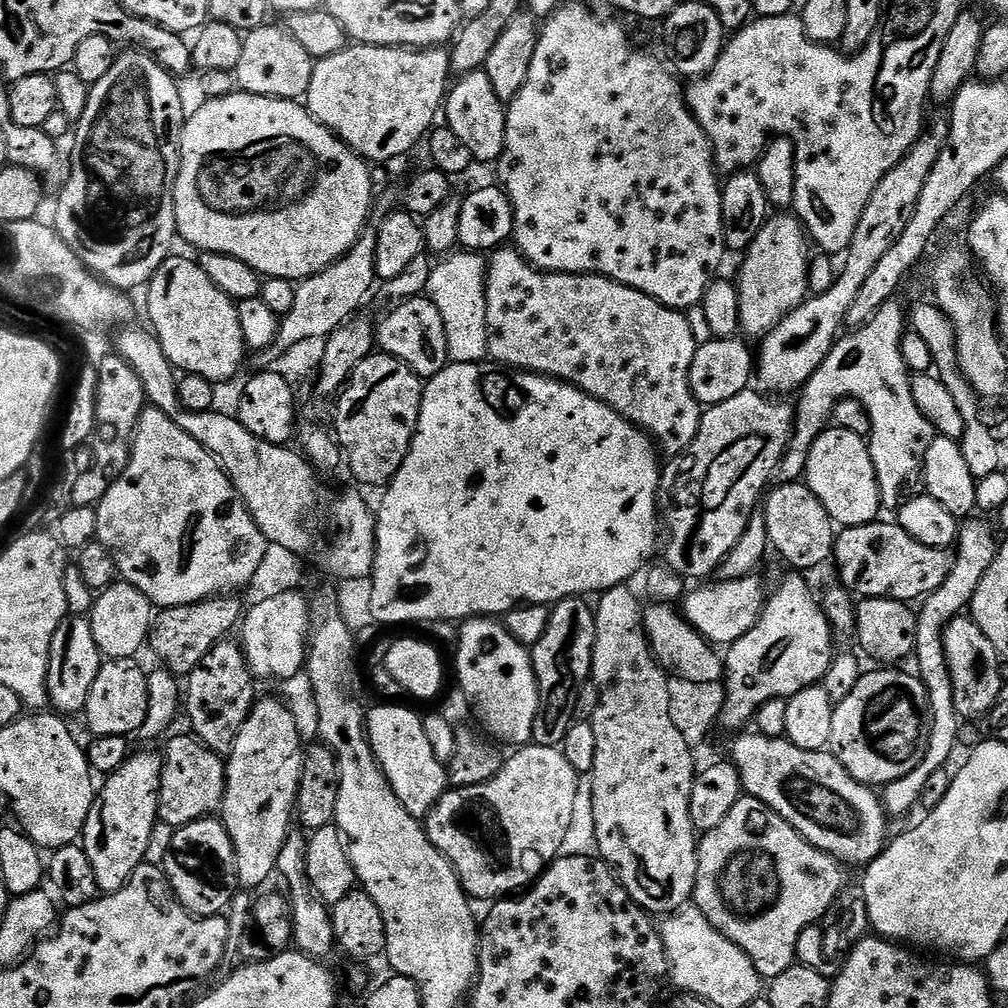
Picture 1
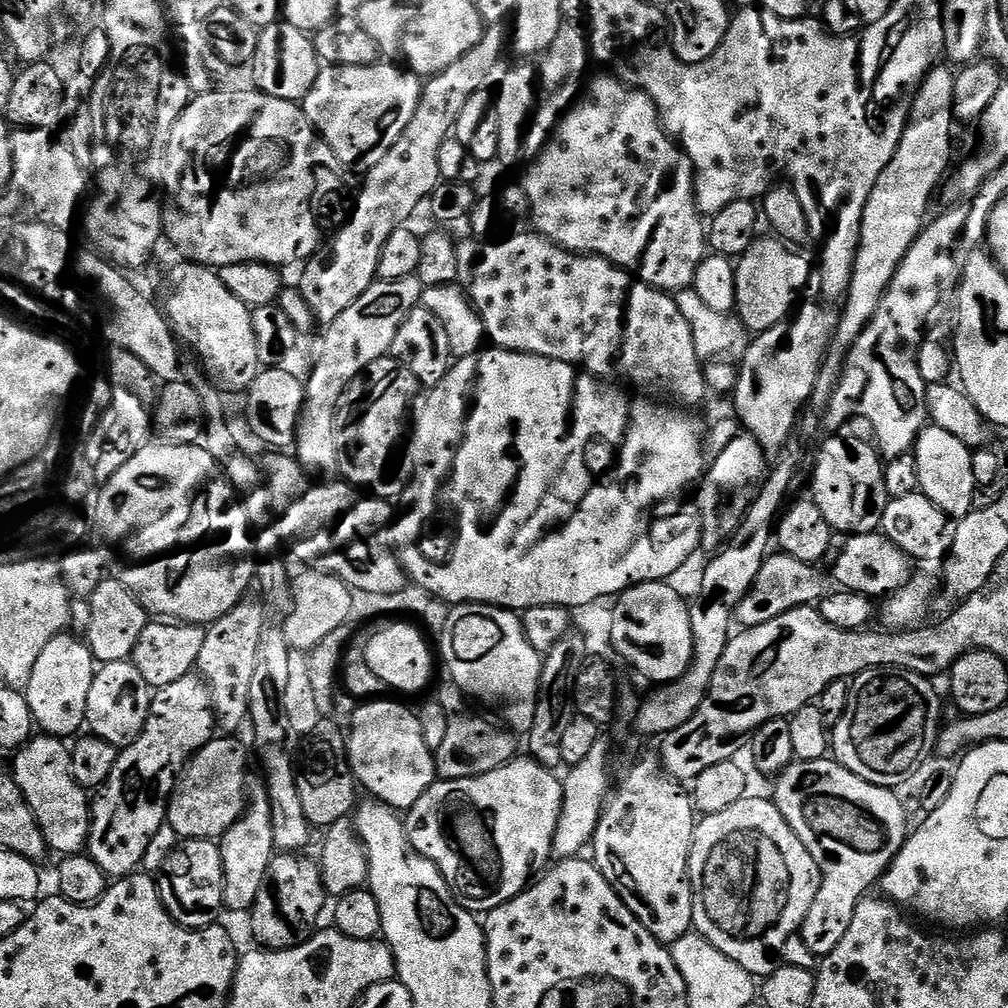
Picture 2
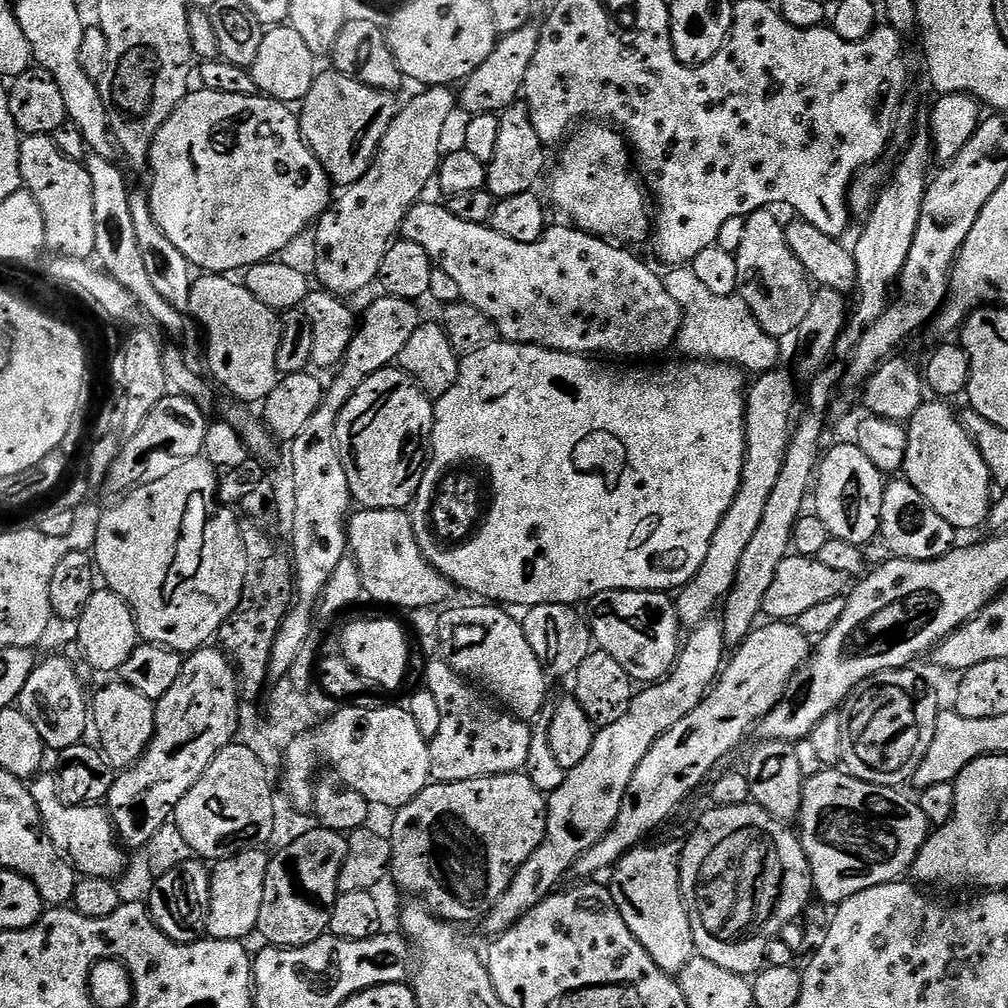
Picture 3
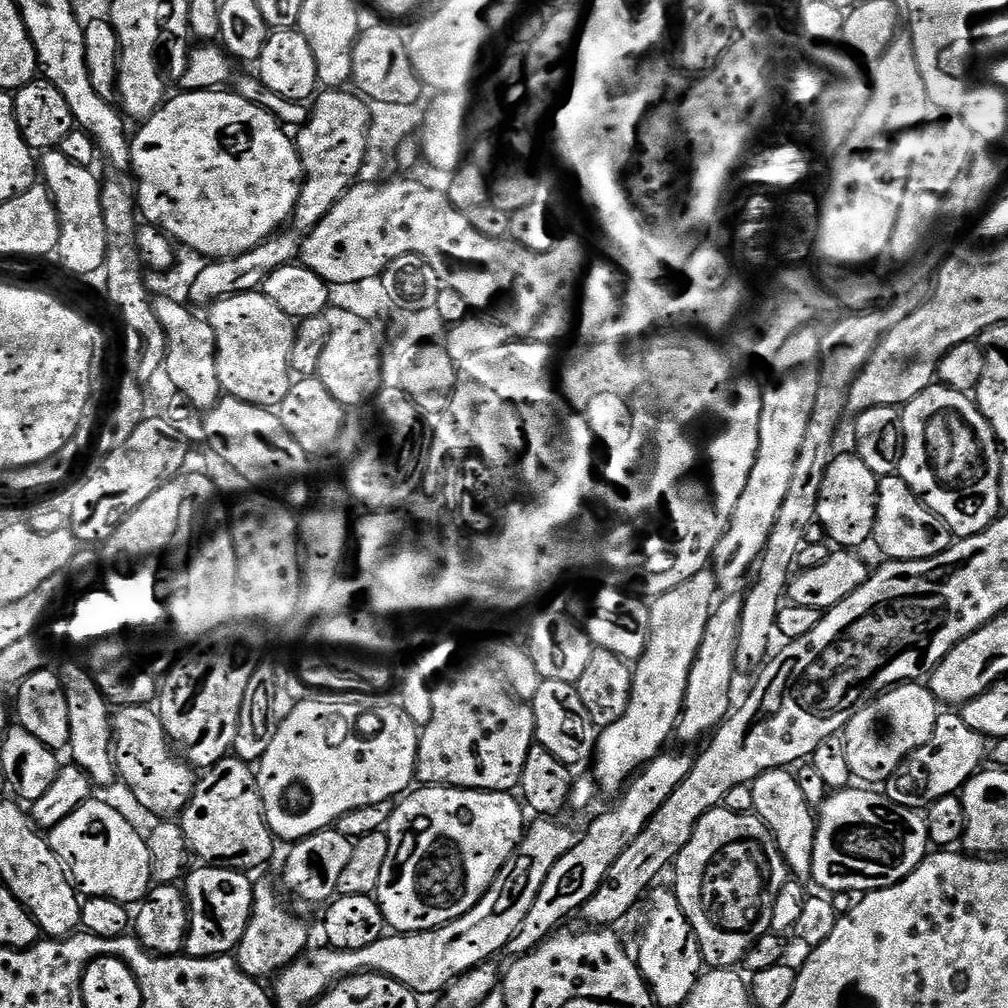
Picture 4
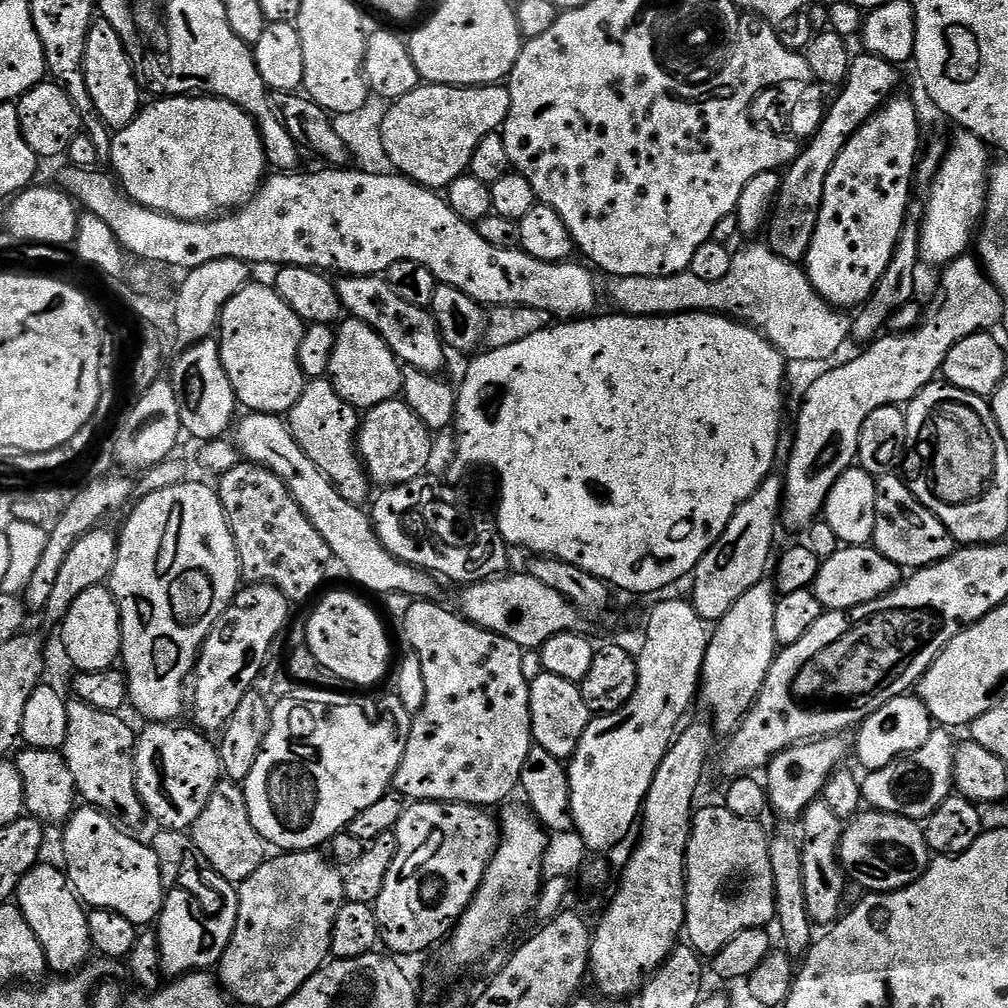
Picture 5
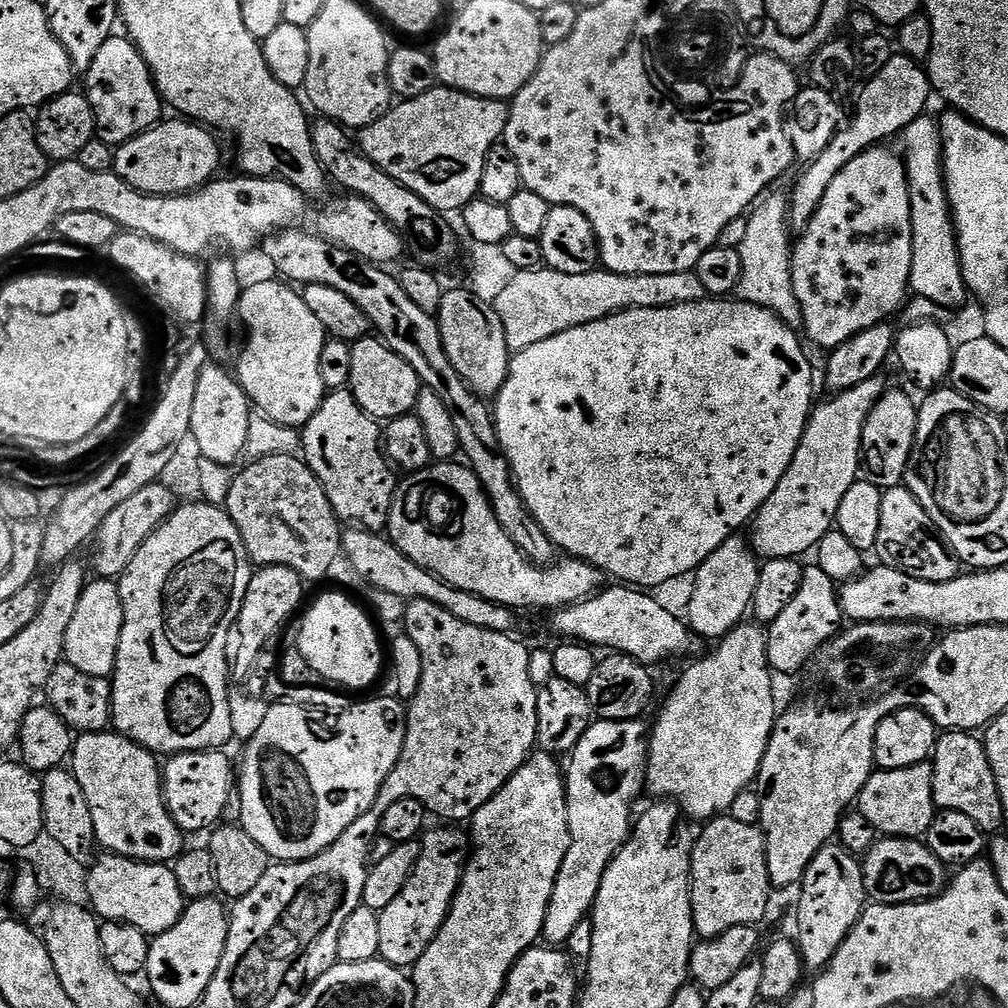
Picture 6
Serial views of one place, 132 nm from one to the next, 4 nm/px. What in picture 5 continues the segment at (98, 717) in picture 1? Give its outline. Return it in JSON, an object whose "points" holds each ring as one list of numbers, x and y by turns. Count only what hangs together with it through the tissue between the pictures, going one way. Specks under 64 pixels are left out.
{"points":[[152,722,148,729,139,733,136,741,136,789,144,804,144,811,165,832,188,832,206,810,206,802,210,802,210,794,214,794,216,785,222,779,220,766,220,749,212,744,205,733,195,727,176,728,172,722]]}

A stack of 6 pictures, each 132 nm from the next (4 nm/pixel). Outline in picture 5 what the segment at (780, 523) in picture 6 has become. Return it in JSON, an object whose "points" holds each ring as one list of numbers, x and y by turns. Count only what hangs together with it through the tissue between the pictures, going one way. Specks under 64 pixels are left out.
{"points":[[965,254,952,261,943,269,944,272,940,276,940,285,936,288,936,297,932,300,932,305,926,308,923,313,919,325,910,332,903,334,884,334,879,338,871,341,867,345,868,348,861,356,856,356,853,360,848,360,845,364,840,364,837,368,832,368,829,372,824,372,812,385,808,388,808,393,804,396,804,405,800,408,800,414,796,418,796,437,792,440,792,453,788,456,788,469,782,472,782,483,784,486,783,499,786,503,782,508,782,524,788,528,797,528,803,530,813,523,823,513,824,503,828,501,830,490,834,486,834,482,838,482,838,478,848,468,853,467,857,463,860,455,860,435,862,434,862,426,866,422,866,418,870,418,870,414,874,414,874,410,879,408,890,408,893,406,907,406,911,404,912,399,923,390,928,384,933,383,941,375,944,363,946,362,946,354,950,354,950,350,954,350,954,346,958,346,958,342,962,342,962,338,970,338,979,332,992,332,1000,324,1000,319,1004,316,1004,308,1006,302,1001,299,1000,292,993,286,991,280,988,279,983,267,978,263,977,257,972,254]]}

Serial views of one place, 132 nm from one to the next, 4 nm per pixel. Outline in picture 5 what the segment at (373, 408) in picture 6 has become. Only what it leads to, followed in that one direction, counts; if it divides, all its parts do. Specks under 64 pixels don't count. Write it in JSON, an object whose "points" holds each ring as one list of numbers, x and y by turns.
{"points":[[351,318,345,319,336,328,334,354,330,354,330,366,328,367,327,379,332,381,334,390,338,390,340,397,346,402,353,404,357,410,367,410,387,400,397,399,401,395,404,386,402,365,397,360,396,355,390,350,390,346,386,346,384,339,370,326,366,326,366,322,353,320]]}

